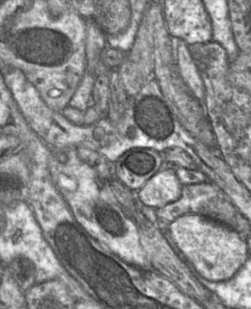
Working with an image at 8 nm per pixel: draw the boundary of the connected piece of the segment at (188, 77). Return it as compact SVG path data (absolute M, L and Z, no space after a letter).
M172 39L172 48L174 49L175 63L183 82L195 99L203 101L204 83L193 60L189 46L180 39Z

